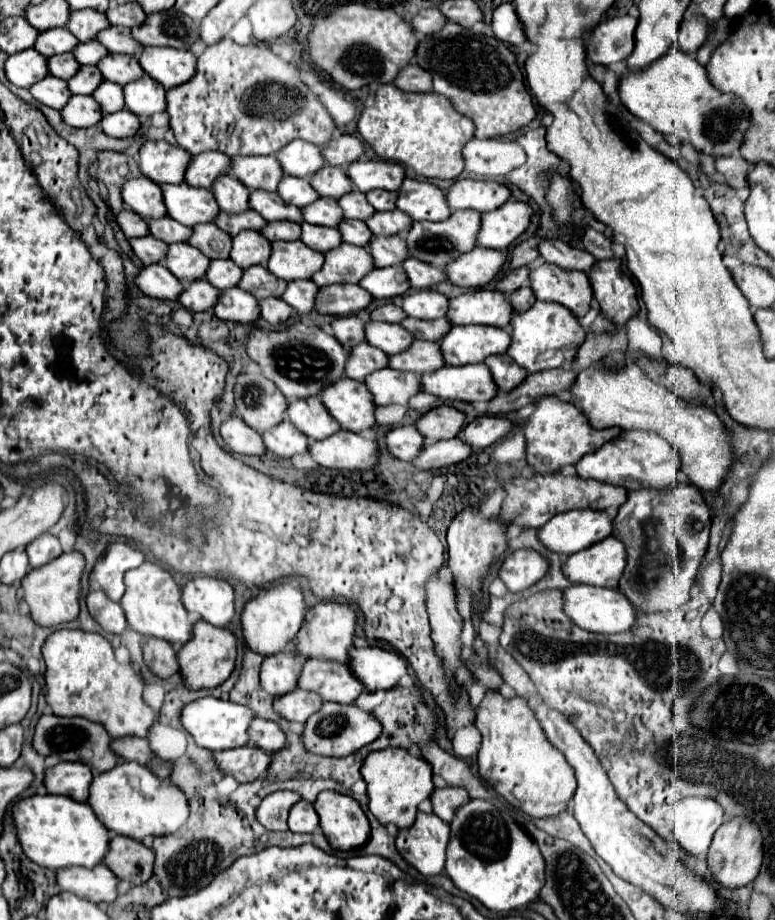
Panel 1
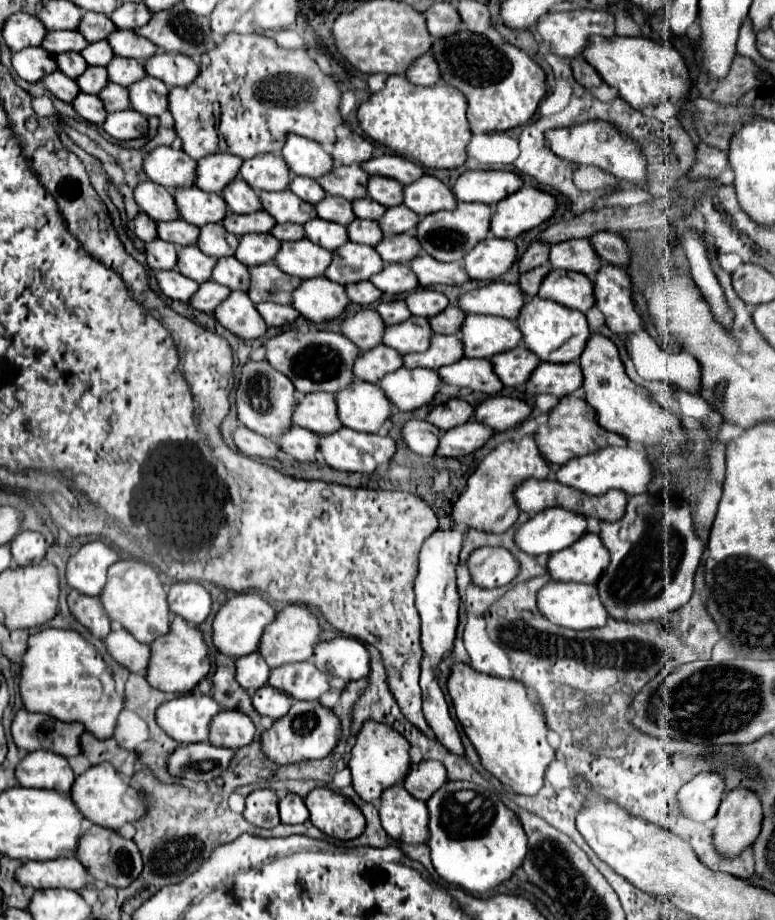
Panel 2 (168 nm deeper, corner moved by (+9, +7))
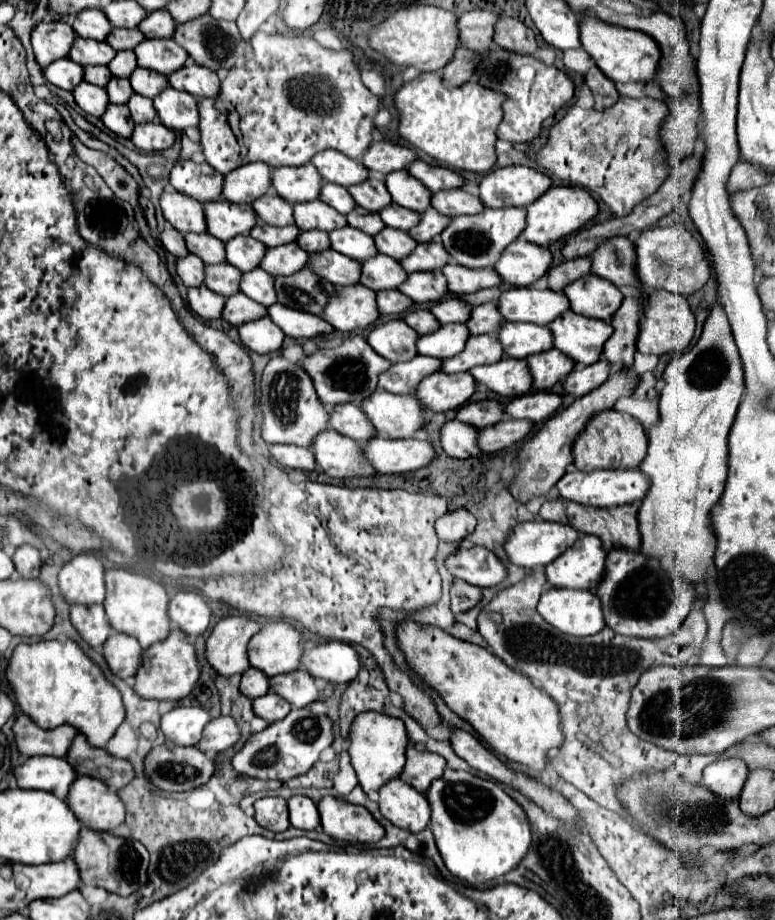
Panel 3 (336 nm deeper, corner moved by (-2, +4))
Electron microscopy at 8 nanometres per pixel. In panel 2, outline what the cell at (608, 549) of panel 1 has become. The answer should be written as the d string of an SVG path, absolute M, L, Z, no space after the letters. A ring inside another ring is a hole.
M586 532L572 546L548 556L548 574L560 582L596 584L608 566L608 550L598 534Z

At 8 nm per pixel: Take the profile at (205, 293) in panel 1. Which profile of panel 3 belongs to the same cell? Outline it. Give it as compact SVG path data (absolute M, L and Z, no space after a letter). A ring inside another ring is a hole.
M235 293L227 297L225 307L223 307L223 319L229 321L231 325L241 325L243 321L251 321L255 317L267 315L267 309L255 301L251 301L245 293Z

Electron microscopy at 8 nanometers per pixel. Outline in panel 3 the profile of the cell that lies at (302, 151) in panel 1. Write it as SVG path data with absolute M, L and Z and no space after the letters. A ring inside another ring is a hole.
M325 149L321 153L317 153L311 163L317 167L319 175L329 181L329 183L337 183L337 185L355 185L359 181L367 179L367 169L363 169L363 165L355 159L349 159L347 155L339 153L339 151L331 151Z

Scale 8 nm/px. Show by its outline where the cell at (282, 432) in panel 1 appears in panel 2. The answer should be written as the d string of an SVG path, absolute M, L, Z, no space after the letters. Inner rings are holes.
M292 426L284 436L278 438L280 448L300 460L300 462L316 462L318 460L318 434L300 428L300 426Z

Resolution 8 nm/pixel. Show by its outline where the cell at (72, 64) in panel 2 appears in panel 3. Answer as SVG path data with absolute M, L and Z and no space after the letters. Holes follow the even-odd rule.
M87 65L85 67L85 81L105 87L109 79L111 79L111 71L107 67L103 67L103 65Z

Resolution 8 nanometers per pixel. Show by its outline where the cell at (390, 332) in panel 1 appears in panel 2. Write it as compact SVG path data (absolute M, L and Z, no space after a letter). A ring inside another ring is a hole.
M412 316L402 324L388 326L384 334L384 344L398 350L400 354L426 350L430 340L432 340L432 328L428 326L428 318L422 316Z

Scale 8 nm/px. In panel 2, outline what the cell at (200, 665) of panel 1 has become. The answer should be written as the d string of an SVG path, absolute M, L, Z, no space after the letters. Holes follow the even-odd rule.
M174 618L170 624L170 632L156 638L150 644L150 650L152 650L152 654L150 654L150 662L148 662L146 680L152 688L158 688L162 692L186 694L210 672L208 646L202 640L202 632L196 626L184 622L182 618Z

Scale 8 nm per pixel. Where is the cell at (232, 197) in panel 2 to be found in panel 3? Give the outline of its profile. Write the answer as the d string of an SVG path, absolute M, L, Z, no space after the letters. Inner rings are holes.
M269 191L267 195L255 199L251 203L251 207L255 209L257 217L267 225L283 227L283 225L293 225L295 223L293 213L291 213L291 203L277 197L277 193L273 193L273 191Z

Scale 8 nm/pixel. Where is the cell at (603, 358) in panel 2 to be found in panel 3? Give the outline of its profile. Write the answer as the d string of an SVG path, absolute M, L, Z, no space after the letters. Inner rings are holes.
M639 295L623 299L623 305L615 311L611 325L613 335L603 347L603 357L621 369L631 369L635 353L635 321L639 319Z

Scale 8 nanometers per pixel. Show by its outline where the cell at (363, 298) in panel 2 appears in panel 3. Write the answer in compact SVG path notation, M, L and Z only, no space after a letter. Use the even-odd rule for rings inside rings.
M387 289L387 291L377 291L377 305L379 313L383 315L399 315L405 309L409 309L413 301L397 289Z

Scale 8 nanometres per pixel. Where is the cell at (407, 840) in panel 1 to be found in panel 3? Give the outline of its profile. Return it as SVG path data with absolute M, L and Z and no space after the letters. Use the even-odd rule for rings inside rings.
M401 779L389 781L383 791L379 791L379 809L393 825L411 833L421 833L431 819L427 797Z

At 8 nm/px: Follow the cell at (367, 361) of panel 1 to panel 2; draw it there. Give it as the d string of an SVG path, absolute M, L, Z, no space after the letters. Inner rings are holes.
M376 346L374 350L362 352L362 356L354 364L354 374L360 380L378 384L384 374L390 374L396 368L402 368L404 362L400 362L402 354L388 348L388 346Z

